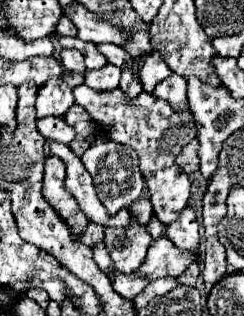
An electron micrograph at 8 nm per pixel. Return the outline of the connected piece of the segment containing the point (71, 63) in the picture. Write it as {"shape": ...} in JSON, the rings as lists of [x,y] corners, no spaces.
{"shape":[[[62,50],[60,58],[62,58],[62,66],[68,72],[78,72],[78,74],[86,72],[86,66],[82,62],[82,54],[78,50]]]}

